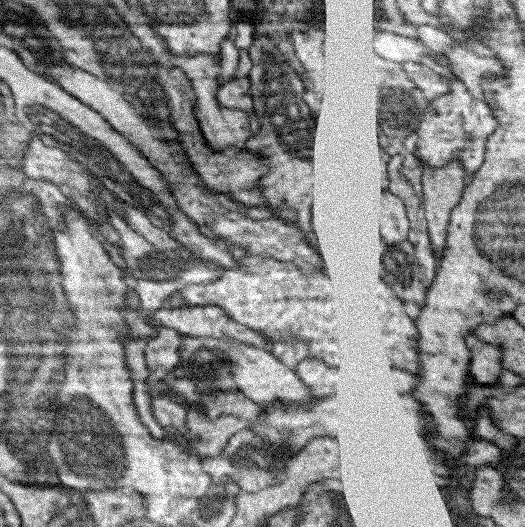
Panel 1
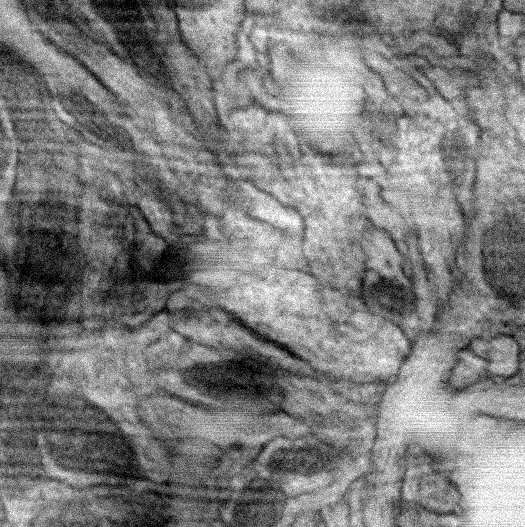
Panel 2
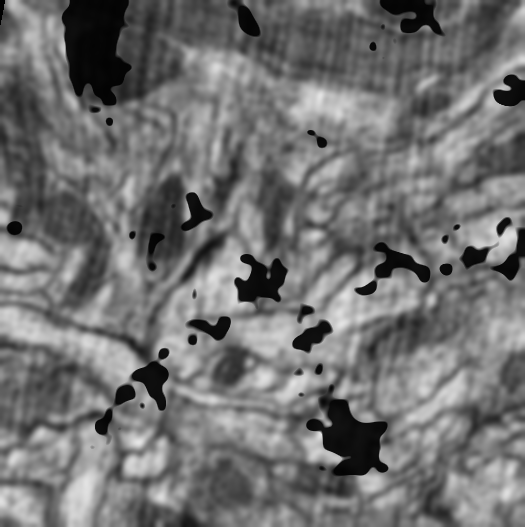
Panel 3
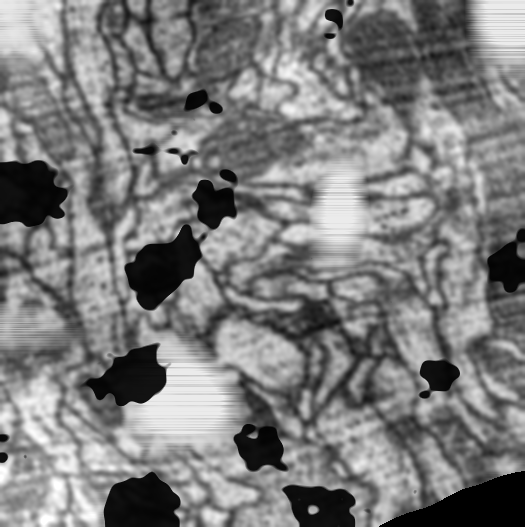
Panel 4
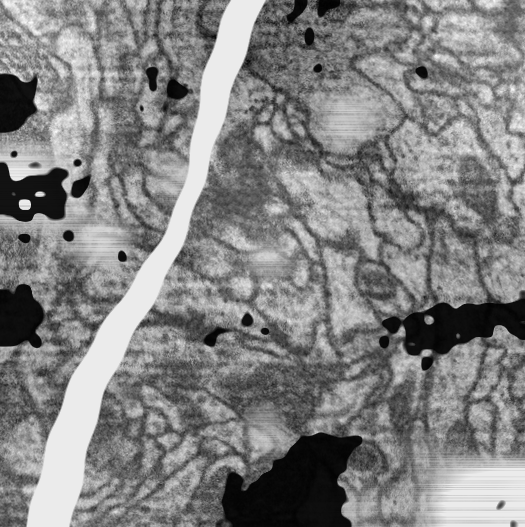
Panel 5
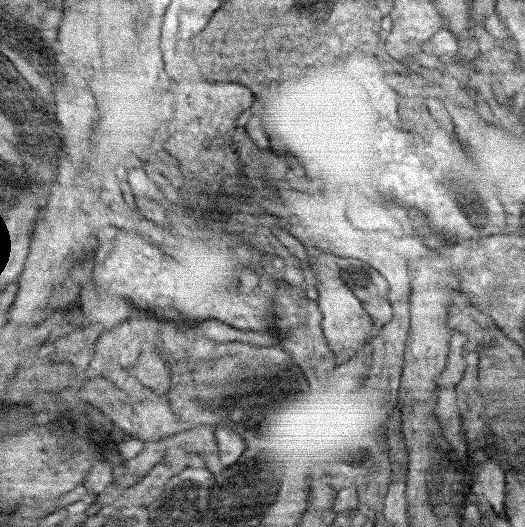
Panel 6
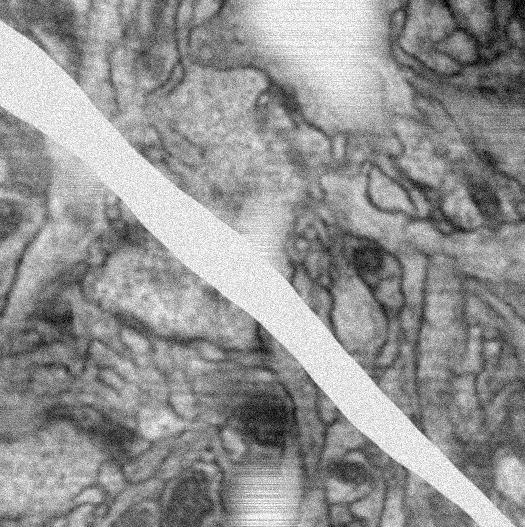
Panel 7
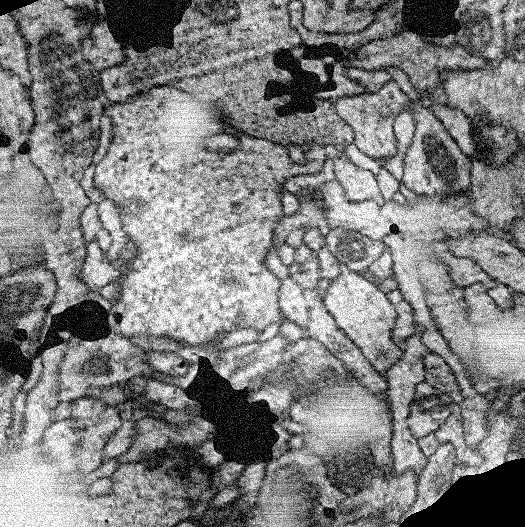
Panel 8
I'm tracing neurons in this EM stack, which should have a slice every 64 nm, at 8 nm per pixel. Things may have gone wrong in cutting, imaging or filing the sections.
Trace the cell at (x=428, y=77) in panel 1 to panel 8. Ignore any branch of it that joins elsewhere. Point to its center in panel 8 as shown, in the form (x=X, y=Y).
(x=372, y=80)

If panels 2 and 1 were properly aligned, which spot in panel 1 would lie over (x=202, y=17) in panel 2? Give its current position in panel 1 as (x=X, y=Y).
(x=192, y=35)

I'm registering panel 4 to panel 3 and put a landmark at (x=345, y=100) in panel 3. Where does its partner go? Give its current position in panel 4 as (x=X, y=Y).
(x=469, y=270)

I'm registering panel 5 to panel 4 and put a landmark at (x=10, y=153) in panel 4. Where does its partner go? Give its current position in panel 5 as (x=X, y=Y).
(x=512, y=439)

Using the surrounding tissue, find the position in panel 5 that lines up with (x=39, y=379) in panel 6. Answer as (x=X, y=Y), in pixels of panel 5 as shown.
(x=34, y=362)

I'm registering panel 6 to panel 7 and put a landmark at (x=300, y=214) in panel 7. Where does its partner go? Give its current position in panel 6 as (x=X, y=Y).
(x=274, y=237)

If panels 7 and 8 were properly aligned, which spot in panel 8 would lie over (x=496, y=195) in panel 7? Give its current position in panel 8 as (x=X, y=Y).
(x=443, y=140)

